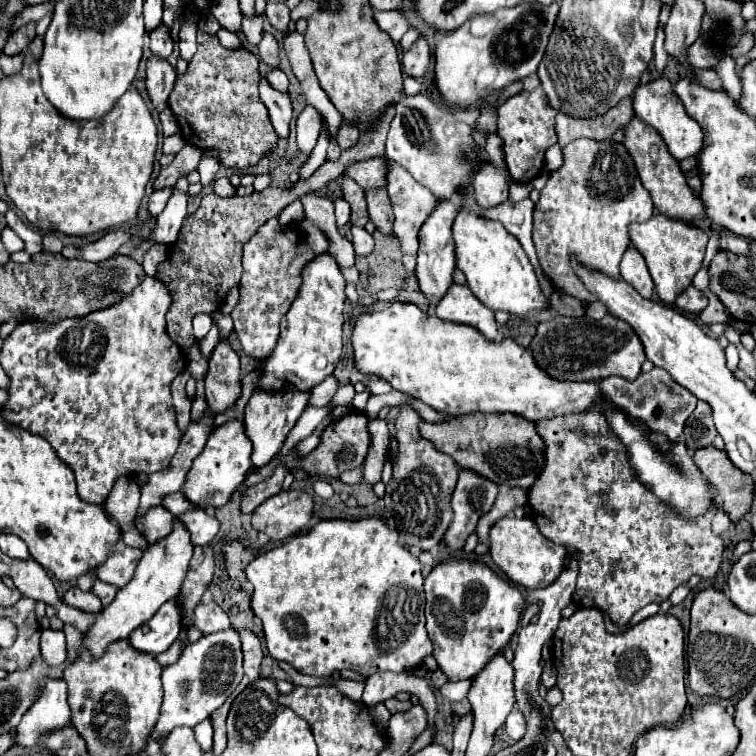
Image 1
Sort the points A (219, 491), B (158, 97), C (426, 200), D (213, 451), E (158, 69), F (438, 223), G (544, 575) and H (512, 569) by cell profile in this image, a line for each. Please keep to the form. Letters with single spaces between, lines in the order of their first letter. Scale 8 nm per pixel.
A D
B E
C
F
G H

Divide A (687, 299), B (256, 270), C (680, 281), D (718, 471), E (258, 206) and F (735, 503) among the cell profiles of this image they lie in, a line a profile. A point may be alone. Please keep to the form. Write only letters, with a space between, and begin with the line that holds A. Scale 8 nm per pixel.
A
B
C
D F
E

